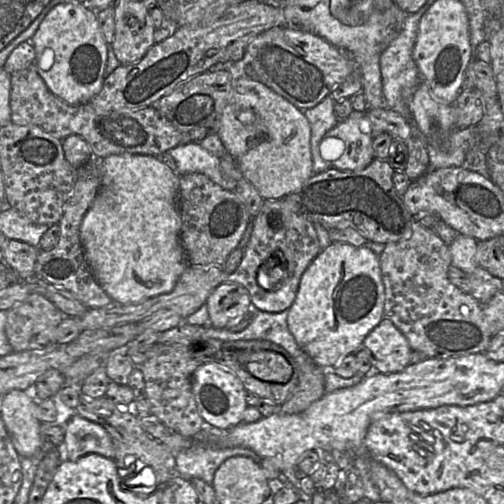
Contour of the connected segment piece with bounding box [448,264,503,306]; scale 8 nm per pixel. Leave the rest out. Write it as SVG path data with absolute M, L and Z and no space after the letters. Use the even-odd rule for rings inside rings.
M451 264L448 279L463 292L474 297L482 306L496 293L503 292L503 281L482 267L477 267L472 273L466 273Z

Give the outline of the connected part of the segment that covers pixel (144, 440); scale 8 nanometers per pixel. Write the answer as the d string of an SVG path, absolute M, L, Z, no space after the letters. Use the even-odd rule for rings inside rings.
M106 397L97 399L82 398L75 409L75 413L91 422L101 425L110 435L115 450L114 461L122 479L124 477L126 479L135 477L138 474L137 472L144 467L149 467L154 471L156 476L155 486L135 486L132 488L127 486L132 492L149 496L160 487L164 487L174 475L177 475L175 453L145 433L139 424L139 417L136 416L132 409L120 408ZM129 462L133 463L134 468L127 475L125 470L129 466Z

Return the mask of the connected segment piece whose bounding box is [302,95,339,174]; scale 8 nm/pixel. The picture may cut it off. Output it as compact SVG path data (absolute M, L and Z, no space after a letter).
M328 95L314 107L302 110L311 128L310 148L314 174L333 167L332 161L325 161L321 157L319 144L324 135L339 122L334 112L334 105L335 101Z

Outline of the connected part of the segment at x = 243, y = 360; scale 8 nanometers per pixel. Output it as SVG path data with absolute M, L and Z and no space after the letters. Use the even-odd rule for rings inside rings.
M242 350L237 352L239 363L255 378L269 383L286 383L292 368L280 353L268 350Z

